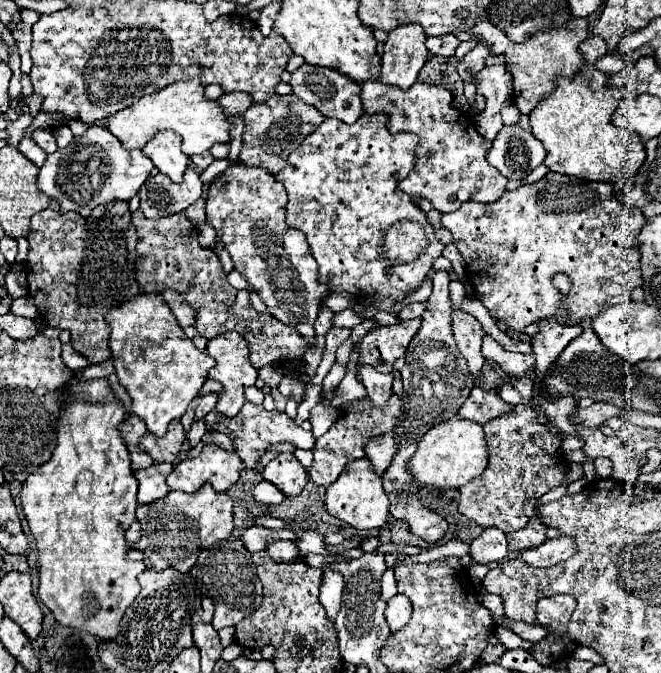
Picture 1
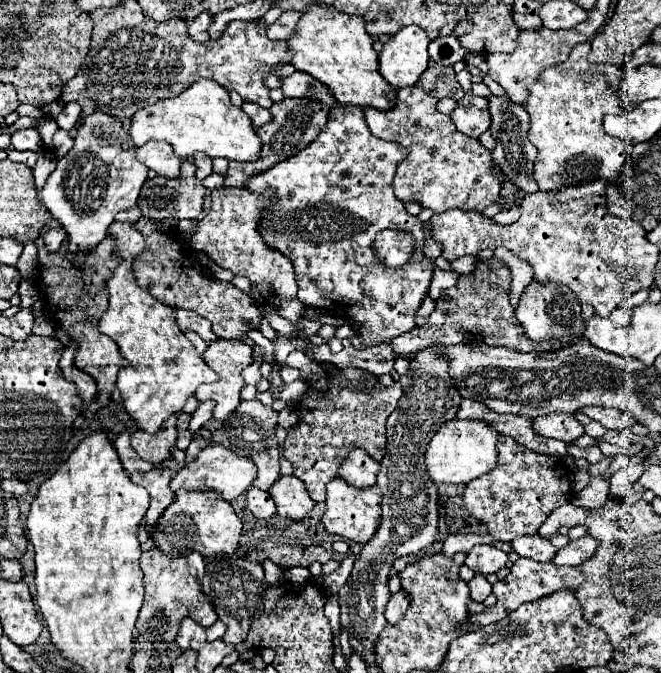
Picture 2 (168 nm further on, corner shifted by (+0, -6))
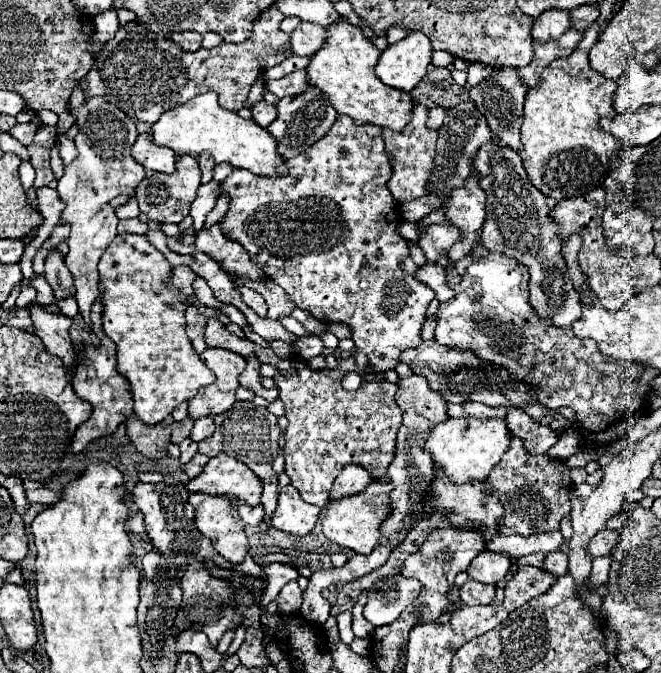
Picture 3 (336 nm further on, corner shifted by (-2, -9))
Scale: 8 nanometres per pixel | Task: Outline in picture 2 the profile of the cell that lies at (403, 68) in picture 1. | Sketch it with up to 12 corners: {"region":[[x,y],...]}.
{"region":[[417,25],[379,53],[379,73],[411,87],[429,65],[429,37]]}

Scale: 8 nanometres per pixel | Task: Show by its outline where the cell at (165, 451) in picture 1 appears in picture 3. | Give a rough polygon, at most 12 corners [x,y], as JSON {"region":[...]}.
{"region":[[131,416],[127,436],[151,460],[167,454],[173,416],[145,426]]}

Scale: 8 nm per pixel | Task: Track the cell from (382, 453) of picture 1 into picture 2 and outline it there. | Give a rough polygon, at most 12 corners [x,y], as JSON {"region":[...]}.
{"region":[[353,449],[339,477],[355,487],[375,485],[379,461]]}

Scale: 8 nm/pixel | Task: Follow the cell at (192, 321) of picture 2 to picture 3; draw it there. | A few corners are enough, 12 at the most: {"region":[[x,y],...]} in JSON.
{"region":[[207,322],[207,346],[257,356],[289,420],[285,472],[323,508],[347,464],[389,482],[397,384],[311,370]]}

